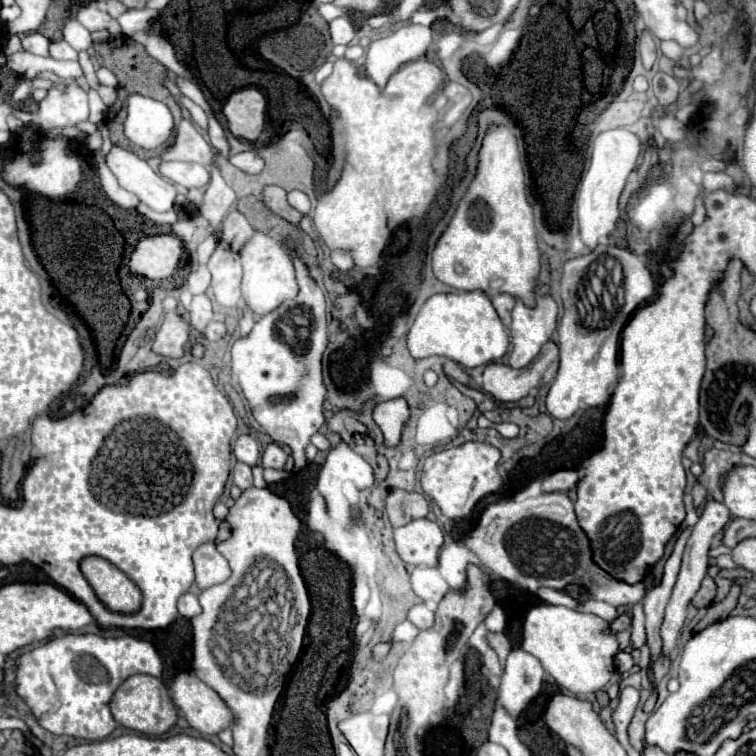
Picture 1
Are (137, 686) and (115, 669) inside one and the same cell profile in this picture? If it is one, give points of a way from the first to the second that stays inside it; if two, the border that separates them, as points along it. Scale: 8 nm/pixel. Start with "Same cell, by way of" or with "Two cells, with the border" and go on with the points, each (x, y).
Two cells, with the border (114, 718), (111, 714), (111, 708), (109, 708), (109, 702), (111, 702), (112, 695), (115, 694), (116, 689), (127, 678), (137, 674), (162, 678)

